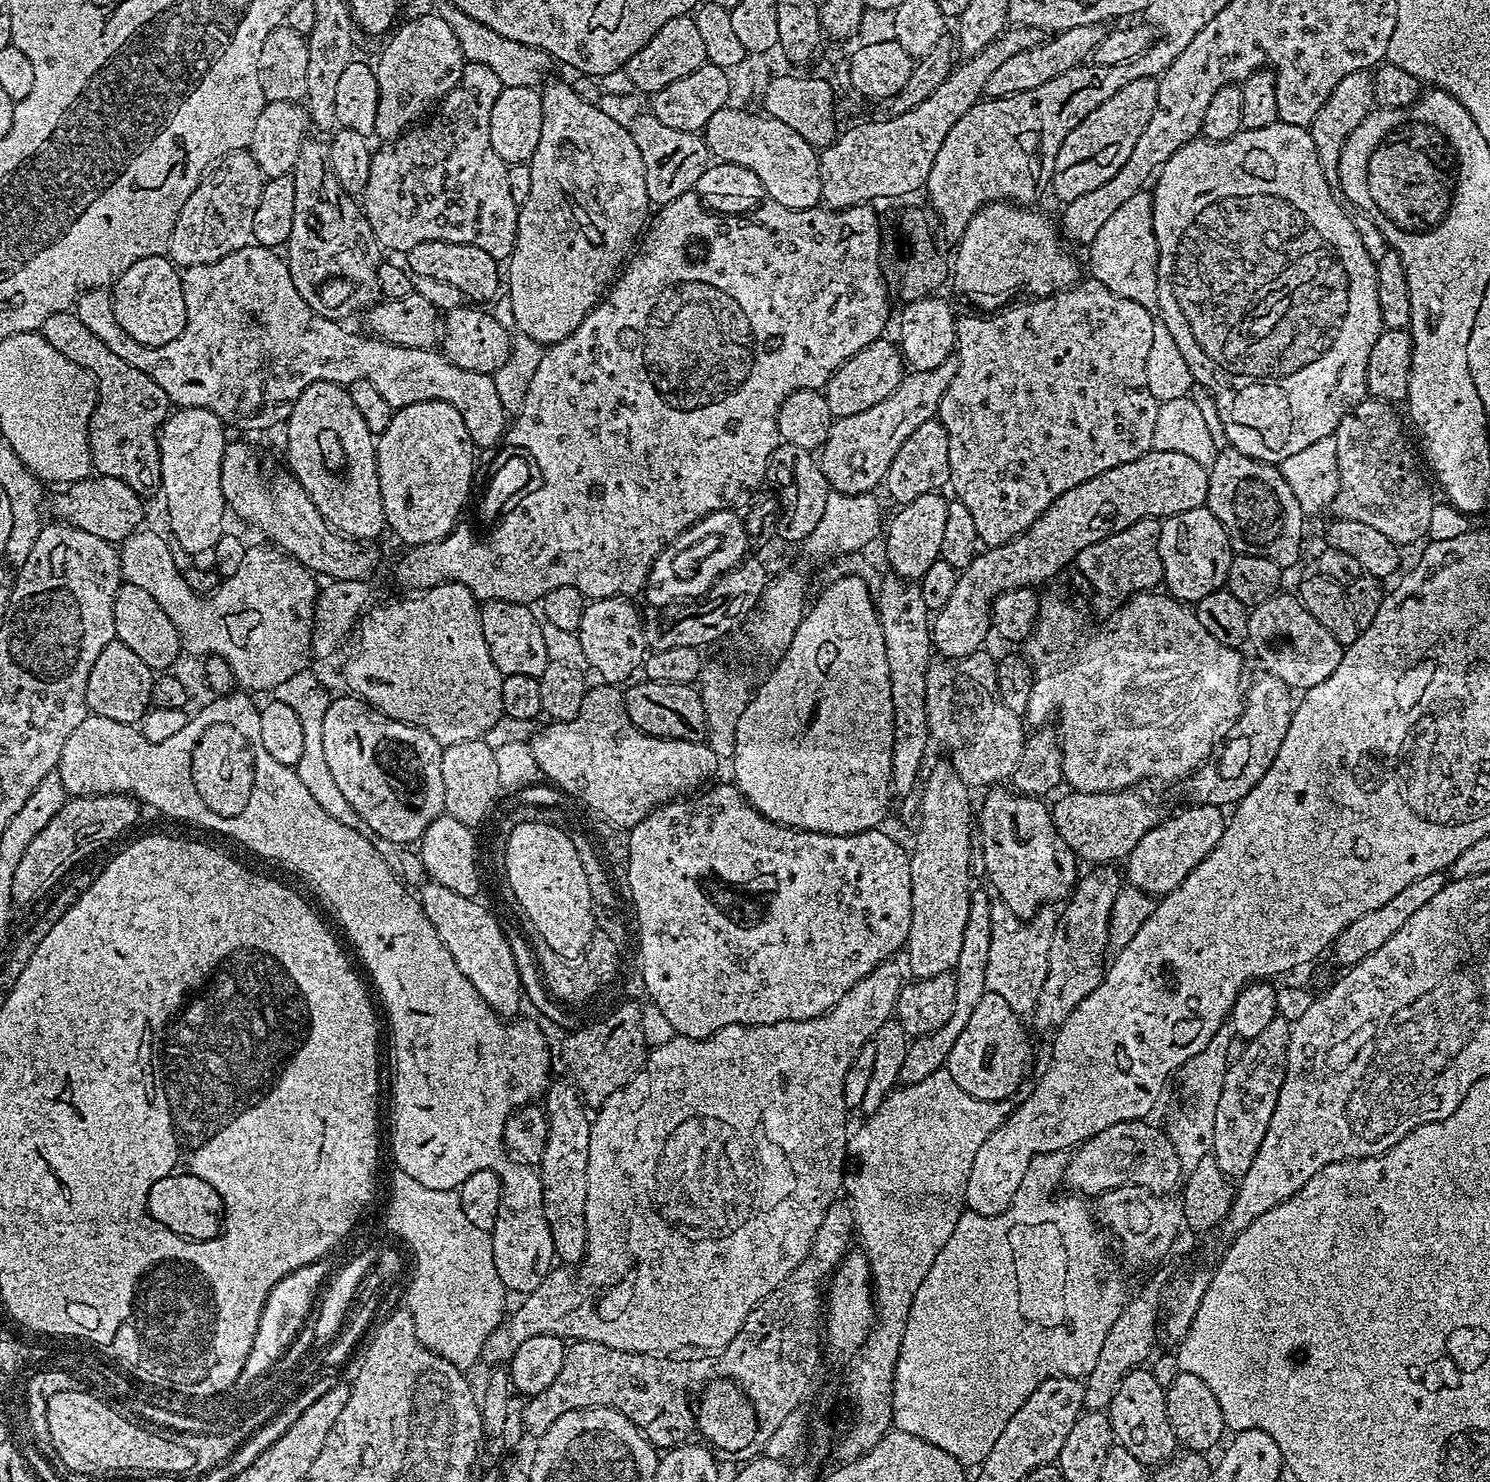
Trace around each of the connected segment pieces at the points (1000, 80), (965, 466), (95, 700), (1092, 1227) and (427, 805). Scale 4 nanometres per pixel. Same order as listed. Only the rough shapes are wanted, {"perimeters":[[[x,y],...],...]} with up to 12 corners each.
{"perimeters":[[[1104,24],[1074,26],[1013,54],[984,96],[1034,90],[1085,63]],[[1094,278],[956,321],[981,545],[1153,451],[1157,317]],[[108,644],[86,682],[89,713],[139,725],[153,669]],[[1067,1157],[965,1210],[892,1423],[979,1466],[1130,1299]],[[355,694],[322,751],[358,818],[393,846],[445,815],[444,749]]]}

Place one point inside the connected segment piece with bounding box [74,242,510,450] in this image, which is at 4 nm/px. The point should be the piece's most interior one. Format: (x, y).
(251, 344)

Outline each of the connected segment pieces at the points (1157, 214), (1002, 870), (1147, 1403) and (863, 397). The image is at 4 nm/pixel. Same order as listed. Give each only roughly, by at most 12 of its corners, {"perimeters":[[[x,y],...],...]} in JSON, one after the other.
{"perimeters":[[[1311,131],[1191,140],[1159,311],[1279,466],[1368,396],[1376,260]],[[1008,786],[978,804],[978,856],[1025,922],[1076,887],[1049,805]],[[1141,1366],[1106,1409],[1119,1447],[1146,1466],[1171,1460],[1178,1441],[1165,1385]],[[888,338],[858,350],[823,389],[833,417],[890,398],[906,361]]]}

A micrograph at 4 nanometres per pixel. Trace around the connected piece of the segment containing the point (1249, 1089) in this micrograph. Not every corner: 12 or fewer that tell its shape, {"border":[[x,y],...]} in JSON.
{"border":[[1277,1014],[1228,1065],[1214,1113],[1218,1170],[1250,1170],[1286,1078]]}

